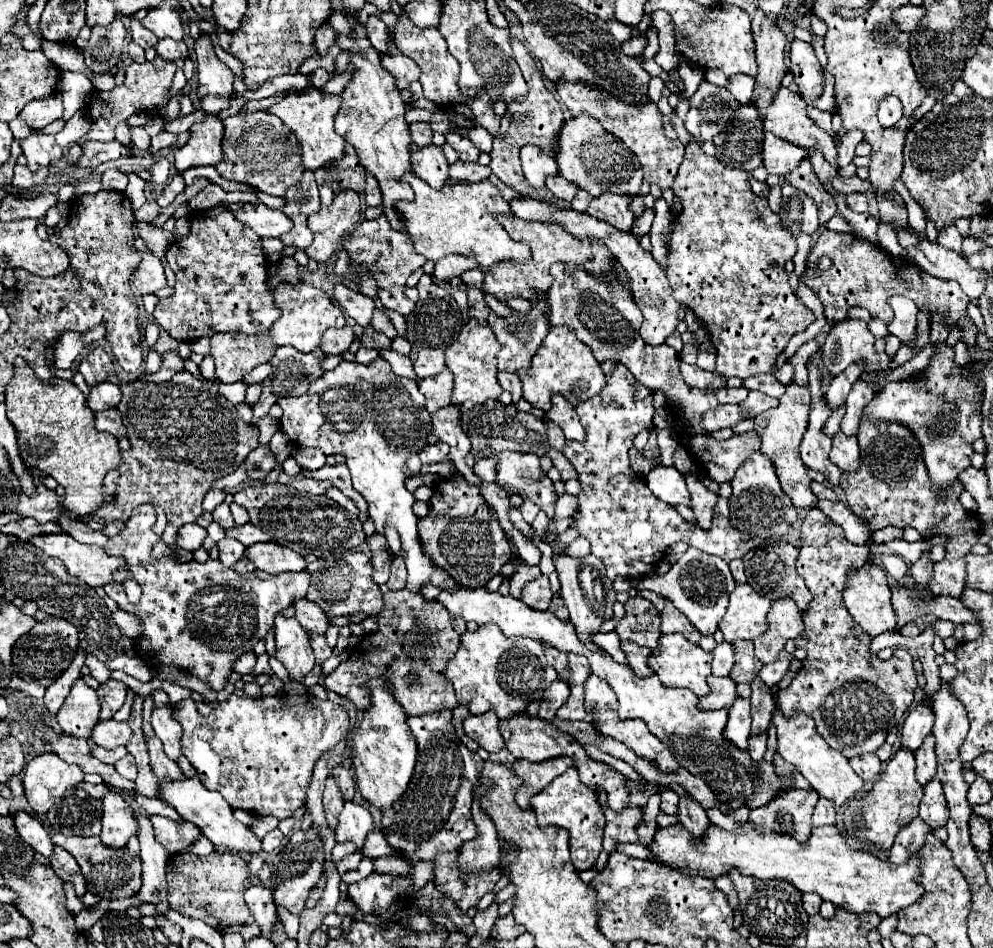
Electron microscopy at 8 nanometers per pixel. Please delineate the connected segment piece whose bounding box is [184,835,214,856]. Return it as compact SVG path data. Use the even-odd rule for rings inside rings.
M202 835L193 845L184 849L184 851L203 856L214 851L214 846L204 835Z

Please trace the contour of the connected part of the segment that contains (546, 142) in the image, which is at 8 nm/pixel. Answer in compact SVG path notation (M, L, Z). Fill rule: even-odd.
M515 33L509 35L509 41L511 41L511 47L513 47L513 59L517 61L517 65L521 67L523 71L523 77L529 85L529 91L525 97L519 97L515 99L509 107L507 107L507 113L503 115L501 119L501 129L499 129L499 135L495 137L493 141L493 151L491 151L491 169L493 173L507 185L511 187L517 187L521 181L523 181L523 171L521 171L521 163L519 163L519 149L525 145L525 143L531 143L531 145L537 145L539 149L543 149L545 153L555 153L557 151L557 145L555 145L555 139L557 139L557 129L561 129L563 125L563 109L561 109L561 103L557 101L557 97L547 89L545 81L543 81L543 73L539 71L533 55L527 51L527 47L515 37Z

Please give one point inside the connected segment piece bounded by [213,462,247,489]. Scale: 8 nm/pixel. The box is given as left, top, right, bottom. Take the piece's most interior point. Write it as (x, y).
(239, 475)

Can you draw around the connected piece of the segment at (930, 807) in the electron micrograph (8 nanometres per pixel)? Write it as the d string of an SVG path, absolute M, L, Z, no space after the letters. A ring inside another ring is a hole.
M937 777L933 781L929 781L929 785L925 785L925 793L919 805L919 817L931 827L931 829L939 829L945 825L945 821L949 819L949 807L945 801L945 795L941 793L941 783L937 781Z

